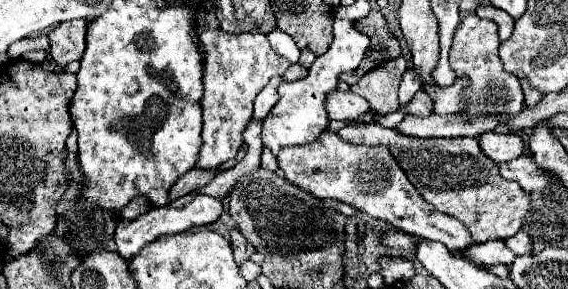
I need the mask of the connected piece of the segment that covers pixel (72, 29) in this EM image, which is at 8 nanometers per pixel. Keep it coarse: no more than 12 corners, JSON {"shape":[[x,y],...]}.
{"shape":[[89,21],[61,23],[50,34],[50,53],[65,67],[85,51]]}

